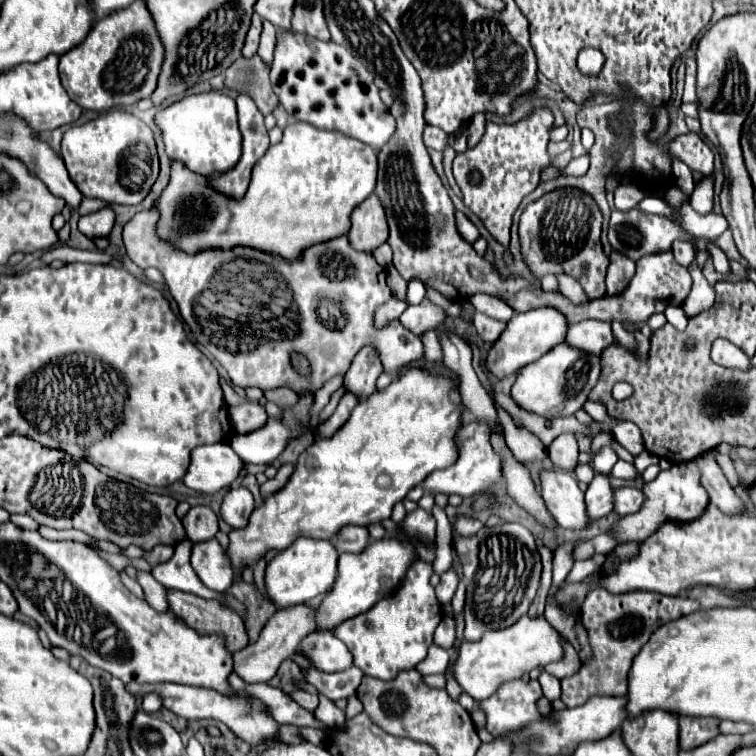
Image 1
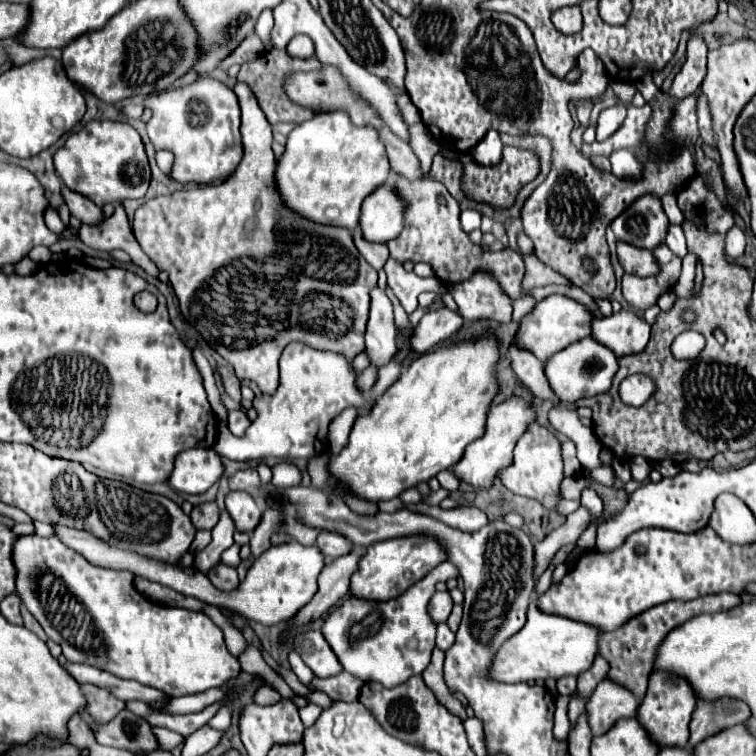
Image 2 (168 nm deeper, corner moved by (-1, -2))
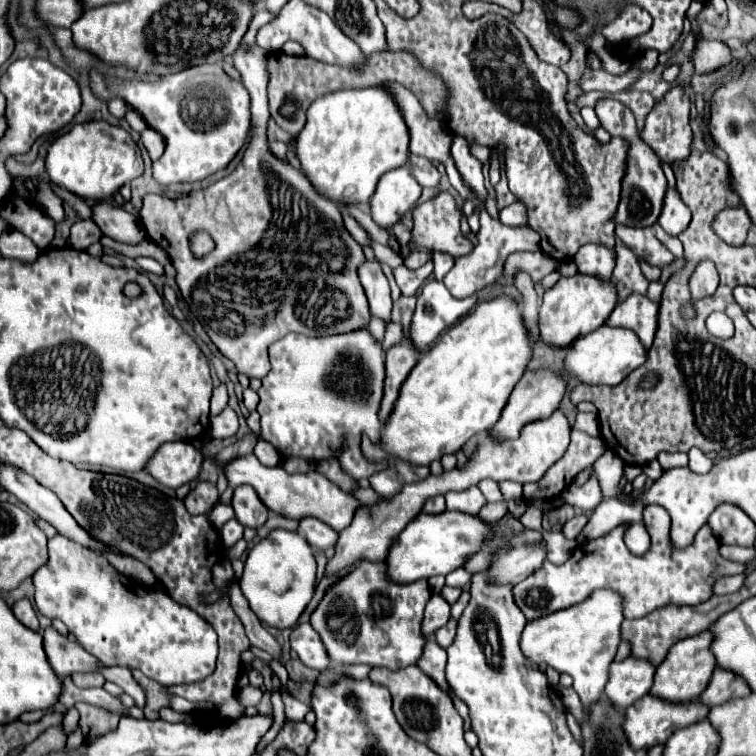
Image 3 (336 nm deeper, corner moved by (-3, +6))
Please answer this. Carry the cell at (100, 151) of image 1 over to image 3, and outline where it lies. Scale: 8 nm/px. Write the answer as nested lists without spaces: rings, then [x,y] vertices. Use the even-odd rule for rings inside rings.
[[[89,121],[71,127],[65,135],[57,137],[45,157],[45,171],[53,185],[67,189],[81,199],[105,201],[119,187],[131,183],[143,173],[143,159],[137,143],[121,127],[113,127],[105,121]]]

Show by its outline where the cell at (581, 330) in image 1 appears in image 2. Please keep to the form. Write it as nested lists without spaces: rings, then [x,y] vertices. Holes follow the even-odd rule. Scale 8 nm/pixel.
[[[619,311],[611,317],[593,319],[591,335],[595,341],[601,341],[605,347],[613,349],[617,357],[643,351],[649,341],[651,327],[639,315],[631,311]]]

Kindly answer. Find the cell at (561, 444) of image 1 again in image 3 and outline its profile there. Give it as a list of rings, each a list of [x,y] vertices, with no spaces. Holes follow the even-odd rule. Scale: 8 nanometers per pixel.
[[[573,429],[571,445],[567,453],[537,483],[523,485],[521,499],[525,503],[533,499],[543,499],[543,501],[557,499],[573,483],[579,471],[593,467],[595,457],[603,455],[603,451],[605,451],[605,445],[599,437],[591,437],[583,431]]]

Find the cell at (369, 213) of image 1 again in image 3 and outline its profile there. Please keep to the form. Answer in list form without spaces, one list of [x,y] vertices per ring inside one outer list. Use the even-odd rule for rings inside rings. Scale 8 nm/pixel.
[[[409,165],[393,169],[379,179],[377,191],[371,197],[371,217],[379,227],[393,227],[421,197],[421,185]]]

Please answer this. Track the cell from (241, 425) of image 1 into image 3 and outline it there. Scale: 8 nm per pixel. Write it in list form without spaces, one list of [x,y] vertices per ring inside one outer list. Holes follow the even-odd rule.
[[[225,407],[219,415],[211,417],[211,435],[213,437],[219,437],[219,439],[225,439],[225,437],[233,437],[239,429],[239,423],[237,423],[237,415],[231,407]]]

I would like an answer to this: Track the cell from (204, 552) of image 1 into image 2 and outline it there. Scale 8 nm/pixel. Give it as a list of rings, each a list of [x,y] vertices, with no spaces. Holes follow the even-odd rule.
[[[223,561],[215,563],[213,569],[209,569],[207,573],[209,581],[221,589],[221,591],[233,591],[237,585],[239,585],[239,579],[237,579],[237,569],[231,567],[231,565],[225,565]]]

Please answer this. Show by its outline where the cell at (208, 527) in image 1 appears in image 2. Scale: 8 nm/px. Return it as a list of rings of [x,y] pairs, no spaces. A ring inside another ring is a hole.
[[[201,503],[195,505],[191,511],[191,523],[195,525],[195,529],[211,531],[217,521],[219,521],[219,509],[215,503]]]

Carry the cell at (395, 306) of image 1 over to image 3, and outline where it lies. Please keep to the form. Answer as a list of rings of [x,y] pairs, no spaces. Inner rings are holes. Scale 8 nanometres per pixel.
[[[365,261],[363,265],[359,265],[359,279],[365,289],[371,313],[389,323],[391,321],[391,293],[389,293],[387,277],[381,271],[381,263]]]

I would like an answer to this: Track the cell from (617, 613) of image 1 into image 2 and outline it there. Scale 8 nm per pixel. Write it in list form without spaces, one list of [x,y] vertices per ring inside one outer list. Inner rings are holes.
[[[715,593],[713,597],[699,597],[697,601],[667,601],[665,605],[655,605],[653,609],[647,609],[645,613],[639,613],[637,617],[631,617],[625,625],[621,625],[621,629],[615,629],[613,633],[601,633],[599,653],[605,653],[605,659],[609,661],[607,679],[627,687],[637,699],[643,699],[649,675],[653,671],[655,649],[663,641],[663,637],[673,627],[685,623],[687,619],[691,619],[695,615],[727,611],[727,609],[739,605],[739,603],[741,603],[741,599],[733,593]]]

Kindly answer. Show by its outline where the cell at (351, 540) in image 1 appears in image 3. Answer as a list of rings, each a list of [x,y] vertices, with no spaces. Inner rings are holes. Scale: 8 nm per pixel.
[[[313,517],[299,519],[299,531],[305,533],[305,539],[313,549],[321,549],[321,551],[333,547],[339,539],[339,535],[329,525]]]

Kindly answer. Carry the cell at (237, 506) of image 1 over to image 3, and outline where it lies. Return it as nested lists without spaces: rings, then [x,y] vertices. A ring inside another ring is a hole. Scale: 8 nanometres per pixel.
[[[249,485],[237,487],[235,493],[233,493],[233,501],[231,503],[233,503],[233,509],[235,509],[235,517],[245,527],[259,529],[269,517],[269,511],[265,509],[263,501],[255,493],[255,489],[251,489]]]

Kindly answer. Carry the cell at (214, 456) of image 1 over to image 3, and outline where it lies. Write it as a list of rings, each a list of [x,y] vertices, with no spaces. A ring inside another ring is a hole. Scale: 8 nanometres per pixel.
[[[187,441],[163,443],[147,461],[145,471],[161,485],[177,489],[197,477],[203,463],[203,453]]]

